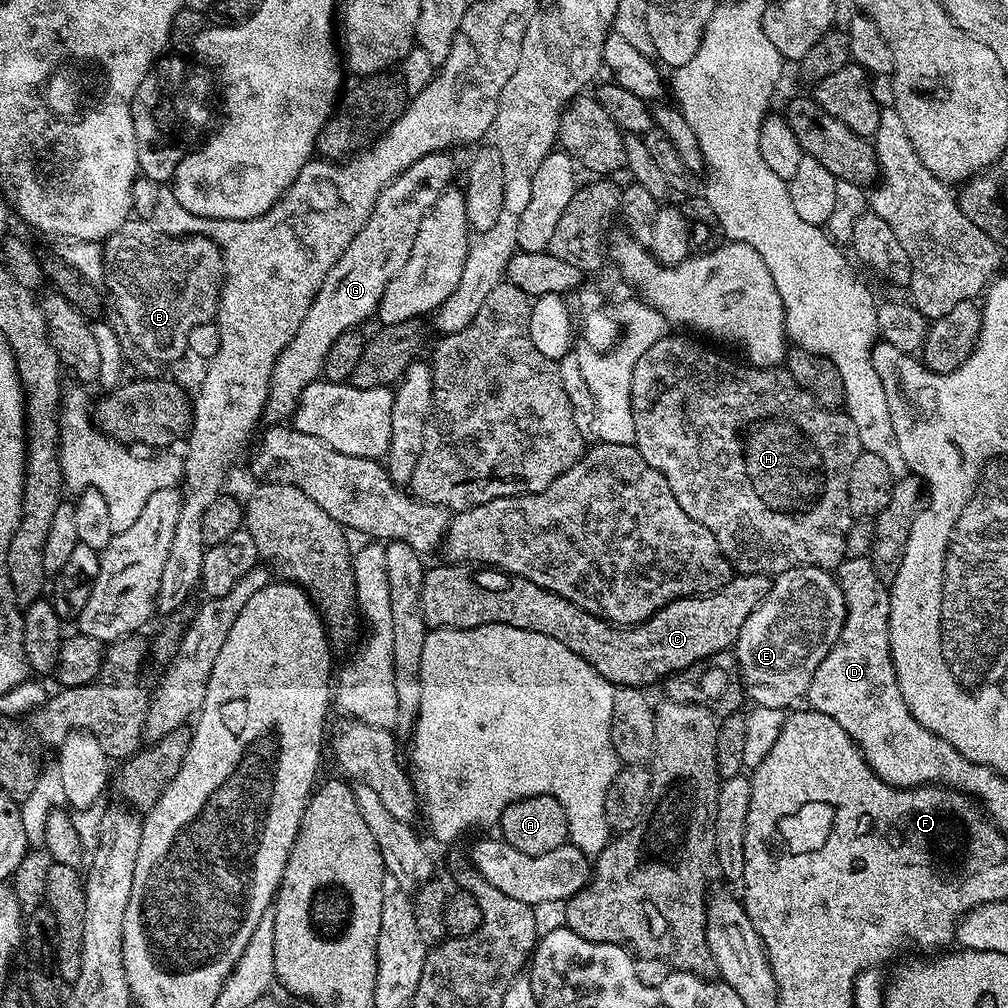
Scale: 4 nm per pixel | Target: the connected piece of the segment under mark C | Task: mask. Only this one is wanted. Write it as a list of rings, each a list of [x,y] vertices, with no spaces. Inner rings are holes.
[[[444,562],[441,568],[429,567],[424,573],[422,582],[422,614],[429,629],[434,628],[474,628],[501,624],[514,626],[518,630],[530,630],[534,634],[546,634],[546,638],[554,638],[554,642],[562,642],[566,650],[574,650],[602,678],[609,680],[613,686],[643,689],[644,684],[656,684],[681,672],[691,664],[699,664],[701,660],[716,652],[731,649],[742,630],[742,622],[750,618],[750,614],[766,598],[772,588],[772,580],[758,574],[736,574],[724,587],[708,596],[687,596],[667,604],[658,610],[643,624],[617,626],[609,624],[600,616],[584,612],[574,602],[546,590],[542,586],[534,586],[526,578],[511,576],[499,568],[469,566]]]

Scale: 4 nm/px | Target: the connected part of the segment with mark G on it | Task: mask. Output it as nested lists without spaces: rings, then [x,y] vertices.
[[[447,151],[431,152],[426,158],[418,158],[414,166],[394,178],[382,190],[366,226],[354,234],[354,242],[346,246],[342,258],[326,274],[318,294],[307,308],[306,317],[299,324],[294,338],[283,348],[272,371],[271,386],[265,419],[288,419],[295,413],[296,404],[306,385],[319,379],[324,370],[326,354],[334,339],[349,332],[379,311],[382,294],[386,286],[406,266],[414,238],[422,226],[429,210],[436,206],[441,194],[453,183],[456,168]]]

